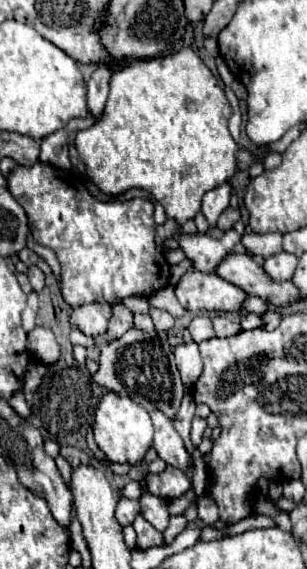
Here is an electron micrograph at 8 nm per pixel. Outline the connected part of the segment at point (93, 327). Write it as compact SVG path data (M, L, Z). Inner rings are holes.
M91 303L91 305L83 305L73 309L71 313L71 325L79 327L85 335L97 337L103 335L107 331L109 319L111 319L111 305L107 303Z

